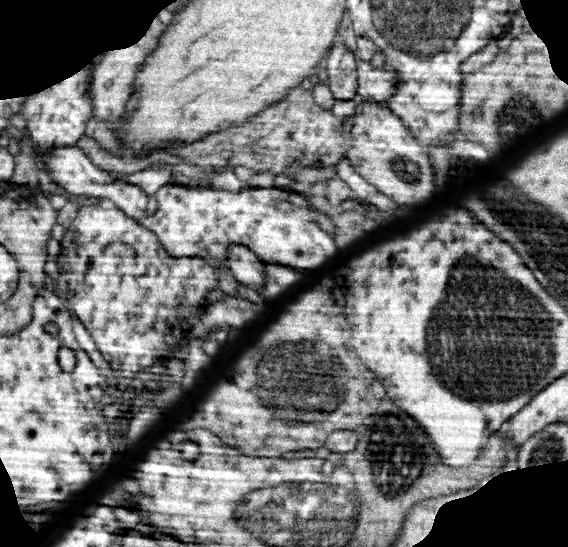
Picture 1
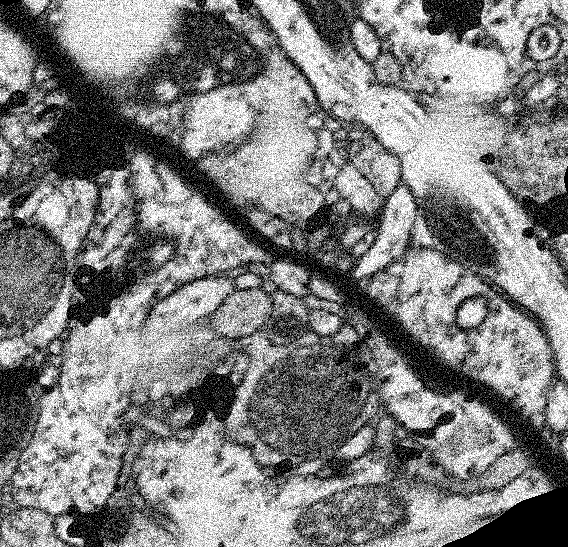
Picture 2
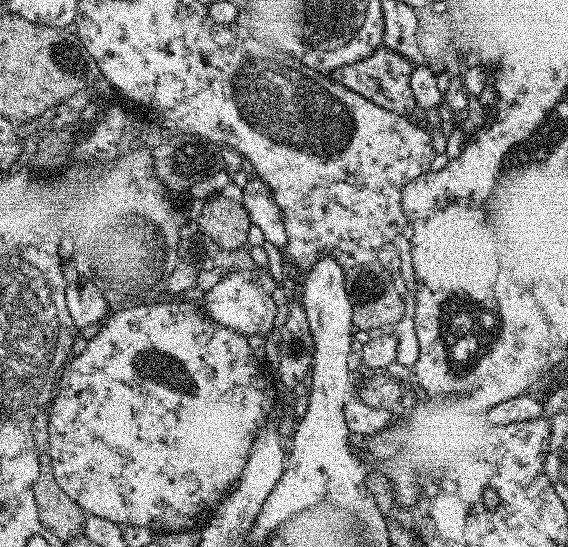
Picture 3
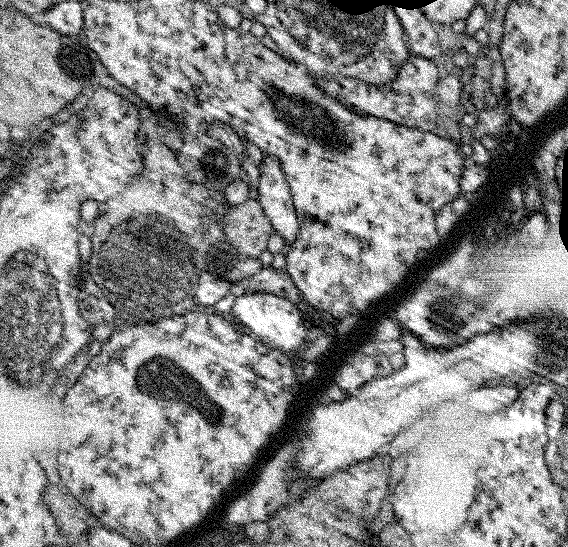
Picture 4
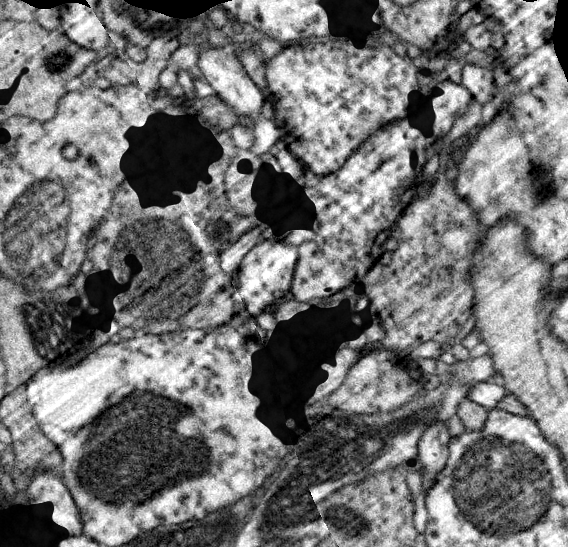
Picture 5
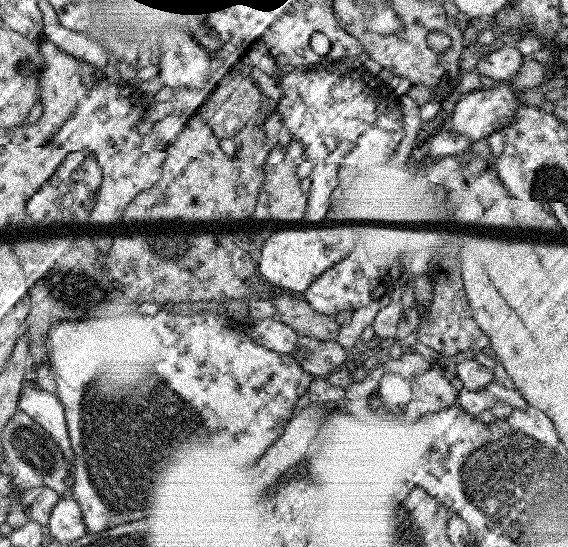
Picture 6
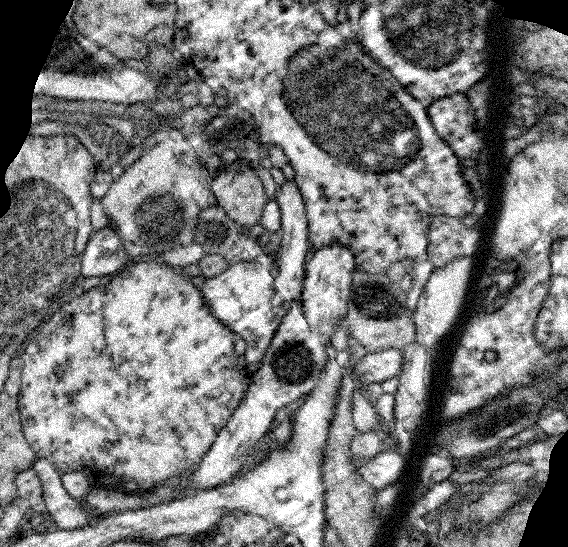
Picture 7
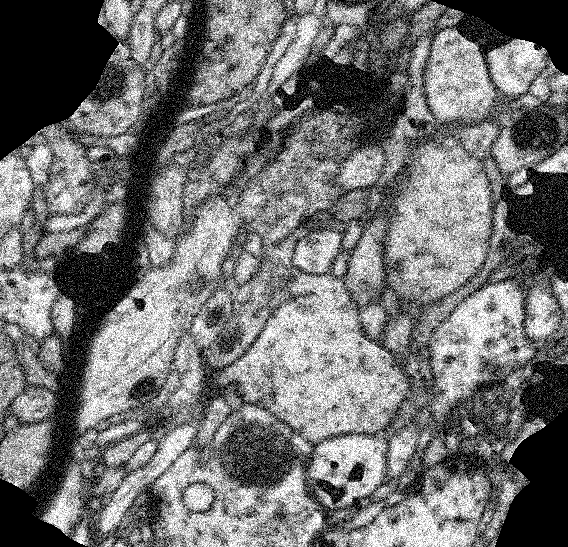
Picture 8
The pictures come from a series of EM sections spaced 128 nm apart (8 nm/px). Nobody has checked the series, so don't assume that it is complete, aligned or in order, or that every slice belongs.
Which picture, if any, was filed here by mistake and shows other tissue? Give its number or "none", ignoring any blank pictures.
8

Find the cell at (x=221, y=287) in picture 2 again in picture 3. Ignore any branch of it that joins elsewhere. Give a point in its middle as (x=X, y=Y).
(x=258, y=201)

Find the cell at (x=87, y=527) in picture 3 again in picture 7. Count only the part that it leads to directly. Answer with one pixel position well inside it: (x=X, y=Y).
(x=62, y=511)

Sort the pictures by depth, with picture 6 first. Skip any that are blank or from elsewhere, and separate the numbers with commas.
6, 1, 5, 2, 4, 3, 7

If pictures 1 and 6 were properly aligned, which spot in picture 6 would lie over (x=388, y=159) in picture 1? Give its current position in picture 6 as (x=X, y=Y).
(x=395, y=389)

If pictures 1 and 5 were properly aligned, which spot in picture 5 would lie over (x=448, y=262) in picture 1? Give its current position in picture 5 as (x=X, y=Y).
(x=208, y=453)

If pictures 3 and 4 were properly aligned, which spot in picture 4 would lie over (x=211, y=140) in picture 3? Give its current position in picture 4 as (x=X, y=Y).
(x=222, y=150)

